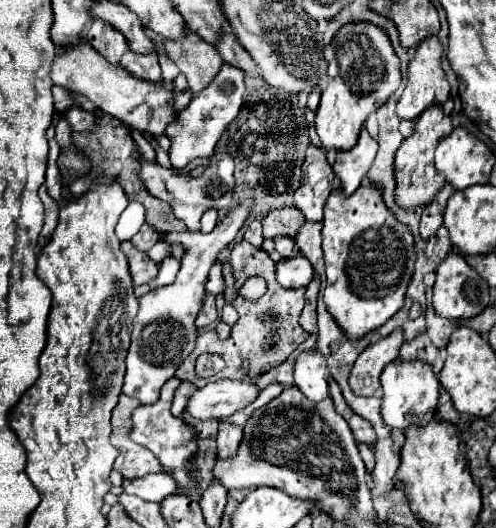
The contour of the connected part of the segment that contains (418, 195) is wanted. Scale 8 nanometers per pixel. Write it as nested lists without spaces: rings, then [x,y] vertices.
[[[430,106],[430,108],[426,108],[426,112],[422,112],[422,116],[418,116],[414,134],[400,144],[400,148],[396,152],[396,160],[394,160],[394,178],[396,178],[394,198],[400,208],[414,212],[416,208],[428,206],[434,202],[434,196],[442,190],[442,186],[446,182],[446,180],[442,180],[442,176],[438,176],[438,172],[434,172],[434,148],[452,130],[454,130],[452,118],[444,116],[442,106]]]

